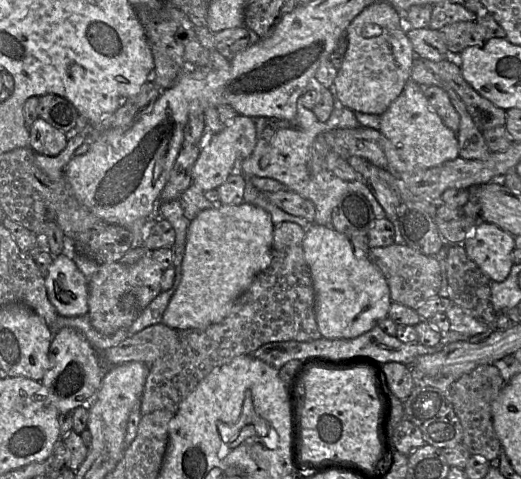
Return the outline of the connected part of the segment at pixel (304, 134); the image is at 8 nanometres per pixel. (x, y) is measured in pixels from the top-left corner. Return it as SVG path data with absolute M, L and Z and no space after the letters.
M297 103L297 114L292 125L289 128L276 129L273 137L269 141L266 141L262 138L261 134L264 128L269 126L270 120L275 119L264 117L254 118L257 132L256 146L253 153L240 164L239 170L246 179L244 202L256 205L268 212L275 225L281 222L293 222L305 228L310 224L304 218L291 215L269 202L265 193L259 191L251 182L252 177L263 177L277 180L285 184L289 190L310 200L316 209L314 224L331 226L333 210L345 192L364 195L372 204L374 216L377 219L386 217L384 210L363 181L344 181L321 165L314 164L312 160L313 143L319 134L329 131L329 127L326 122L319 121L311 109L305 108L300 103Z

